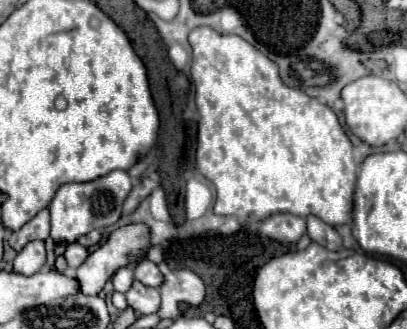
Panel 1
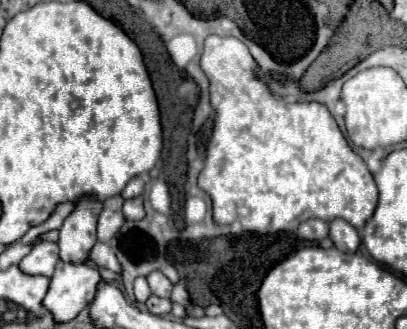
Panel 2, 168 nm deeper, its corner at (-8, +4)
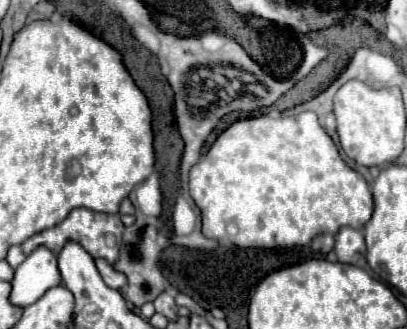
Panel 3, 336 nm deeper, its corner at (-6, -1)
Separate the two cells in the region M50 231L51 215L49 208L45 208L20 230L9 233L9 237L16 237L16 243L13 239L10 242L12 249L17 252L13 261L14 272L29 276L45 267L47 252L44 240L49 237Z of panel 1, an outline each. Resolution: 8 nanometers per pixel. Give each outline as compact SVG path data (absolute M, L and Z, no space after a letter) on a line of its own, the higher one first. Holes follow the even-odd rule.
M49 208L40 210L26 225L22 226L16 232L10 232L9 237L16 237L16 243L12 239L10 242L14 251L19 252L25 245L34 240L45 240L49 237L51 231L51 215Z
M34 240L26 244L22 251L17 252L13 261L13 270L22 275L32 275L45 267L47 252L44 240Z

